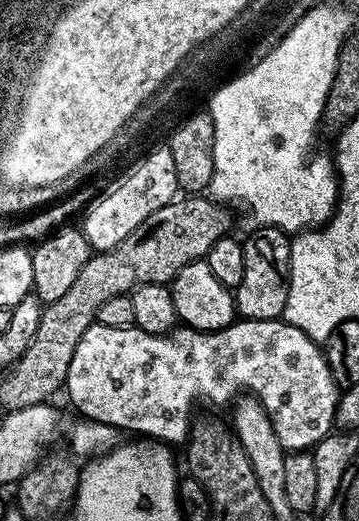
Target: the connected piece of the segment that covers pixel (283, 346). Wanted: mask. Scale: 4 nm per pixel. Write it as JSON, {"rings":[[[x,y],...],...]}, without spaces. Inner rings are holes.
{"rings":[[[237,318],[235,323],[224,327],[221,331],[195,331],[192,327],[177,326],[167,337],[164,335],[151,335],[138,326],[126,329],[110,329],[110,325],[102,325],[94,322],[82,333],[82,341],[78,341],[78,349],[74,349],[74,357],[70,357],[70,369],[68,370],[68,382],[66,392],[68,399],[81,411],[84,419],[93,419],[96,423],[105,423],[119,429],[121,432],[137,431],[137,436],[147,437],[152,441],[159,441],[164,445],[172,443],[183,444],[189,438],[190,428],[193,426],[192,406],[196,399],[209,399],[216,407],[224,407],[233,402],[241,393],[251,393],[260,400],[265,413],[270,417],[274,429],[278,433],[278,441],[284,446],[285,452],[308,451],[322,441],[333,430],[336,421],[336,406],[340,400],[341,388],[337,387],[334,377],[330,373],[328,358],[324,356],[321,344],[311,339],[302,329],[279,319],[242,319]]]}

